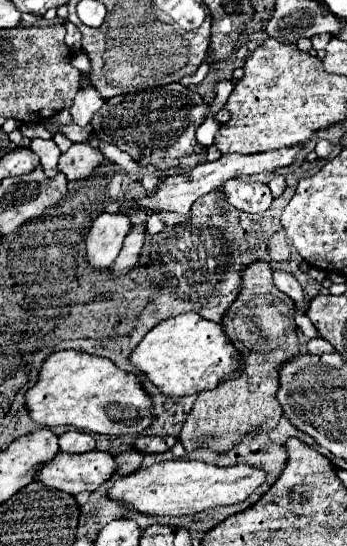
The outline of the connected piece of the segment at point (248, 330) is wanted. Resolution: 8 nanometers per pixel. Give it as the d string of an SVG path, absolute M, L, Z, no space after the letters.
M261 259L241 267L241 281L241 291L229 305L219 325L243 357L243 363L237 377L229 377L215 389L201 391L197 395L197 401L187 415L187 421L179 435L185 451L193 451L197 447L229 451L253 427L263 427L263 431L269 431L279 423L283 415L281 403L277 401L279 367L295 359L299 353L299 339L295 333L297 325L293 319L293 299L283 295L273 285L271 267Z

